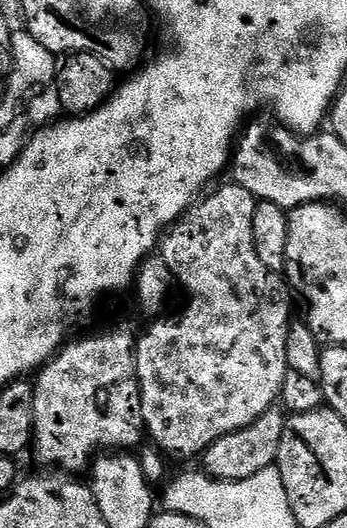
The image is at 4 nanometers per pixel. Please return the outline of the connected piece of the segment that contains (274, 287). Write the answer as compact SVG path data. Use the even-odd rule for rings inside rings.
M233 181L217 187L199 198L160 240L163 261L172 269L180 291L190 298L186 308L179 315L155 318L151 322L154 324L136 339L134 356L146 435L154 438L154 445L167 456L201 456L212 441L220 441L220 437L252 425L256 417L279 402L288 370L286 339L292 334L289 323L292 291L279 272L268 269L256 257L252 217L259 200Z

